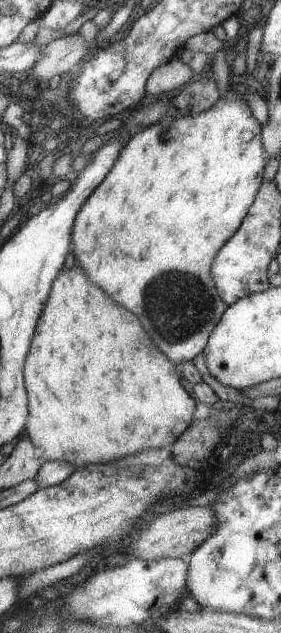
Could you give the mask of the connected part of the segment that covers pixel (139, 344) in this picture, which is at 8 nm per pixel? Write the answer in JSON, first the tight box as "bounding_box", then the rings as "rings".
{"bounding_box":[25,264,199,469],"rings":[[[80,264],[61,270],[51,290],[32,341],[32,354],[25,366],[31,412],[28,438],[44,450],[47,461],[70,463],[76,469],[88,465],[117,463],[150,449],[162,449],[187,432],[199,401],[182,384],[180,367],[154,346],[140,318],[116,304],[99,286],[94,286]]]}

